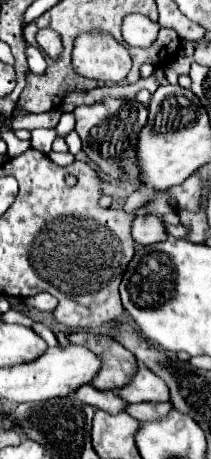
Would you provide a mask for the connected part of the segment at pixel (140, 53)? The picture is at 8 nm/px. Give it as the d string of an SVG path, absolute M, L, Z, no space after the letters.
M160 28L158 40L150 48L132 48L132 46L128 46L128 50L132 54L132 60L134 60L134 66L132 66L126 82L136 82L138 80L138 68L144 62L148 62L152 66L170 64L176 58L180 46L182 46L180 36L174 30L166 30L166 28Z

